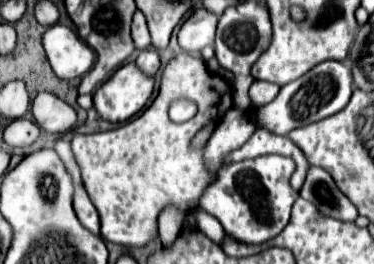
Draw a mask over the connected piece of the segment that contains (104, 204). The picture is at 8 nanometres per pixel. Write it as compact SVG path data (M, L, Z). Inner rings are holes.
M173 56L163 68L157 98L143 114L139 114L135 120L129 120L127 124L123 124L115 130L73 136L71 148L73 148L75 160L81 168L81 180L83 180L83 186L85 186L91 202L95 204L95 208L99 212L101 236L107 242L115 242L115 244L123 244L123 246L145 246L147 242L157 238L157 216L167 204L175 204L183 210L191 210L199 204L199 196L215 180L215 176L211 176L203 164L203 150L191 150L189 144L199 128L223 118L231 106L233 106L231 86L221 76L209 72L205 68L205 64L199 62L195 80L181 82L181 58ZM181 98L195 102L199 112L191 120L177 124L177 122L169 120L167 110L175 100L181 100Z

